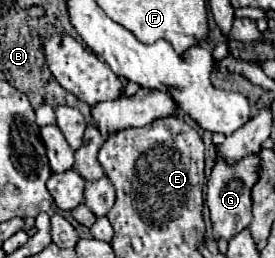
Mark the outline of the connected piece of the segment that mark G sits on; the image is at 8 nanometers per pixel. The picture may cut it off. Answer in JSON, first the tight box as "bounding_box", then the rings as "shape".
{"bounding_box":[207,153,259,239],"shape":[[[219,153],[215,157],[211,177],[207,181],[207,205],[211,211],[213,235],[215,239],[231,239],[239,231],[247,229],[251,223],[251,189],[259,179],[259,155],[249,153],[247,157],[239,159],[237,163],[225,163]]]}

